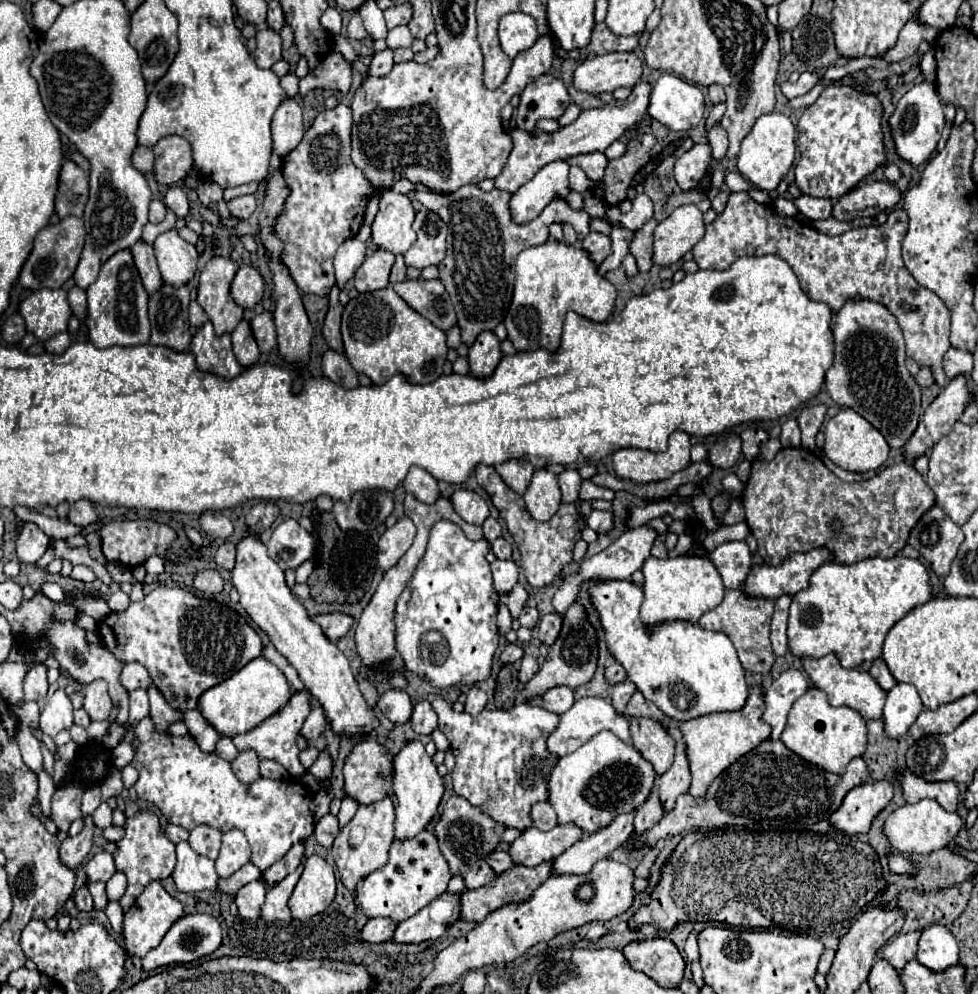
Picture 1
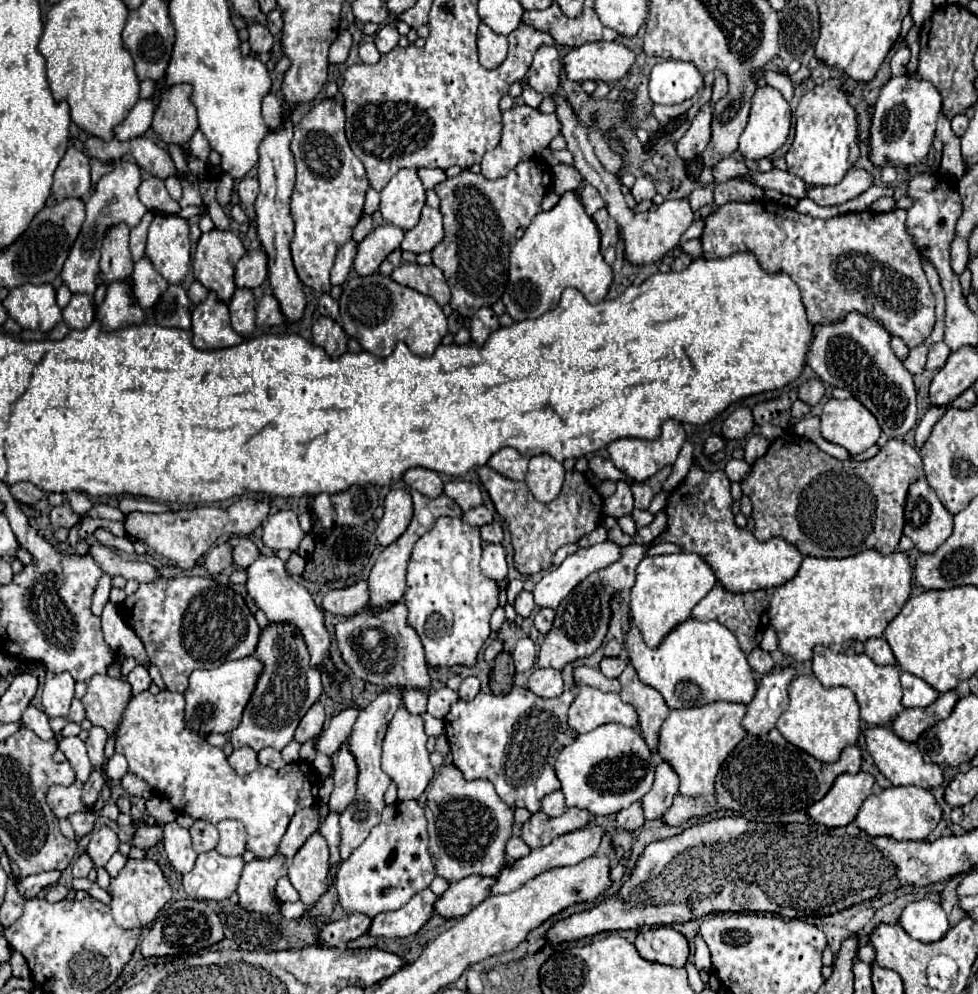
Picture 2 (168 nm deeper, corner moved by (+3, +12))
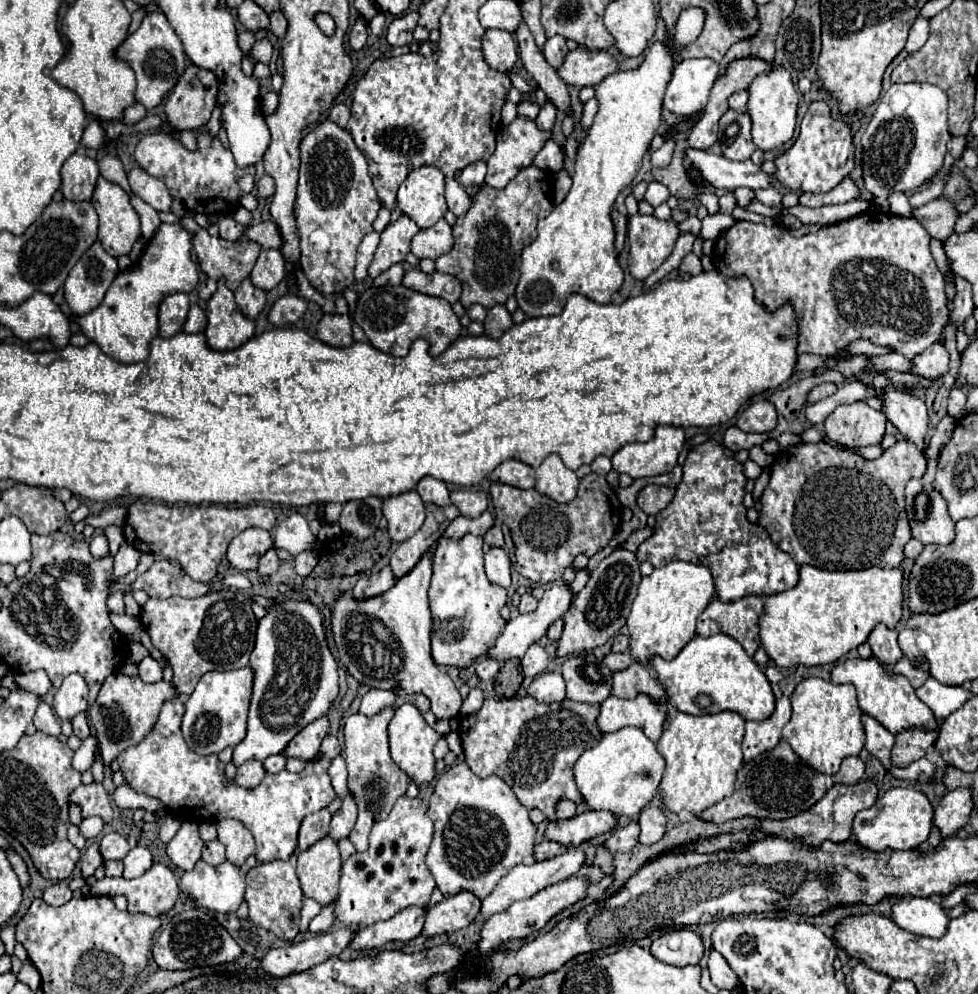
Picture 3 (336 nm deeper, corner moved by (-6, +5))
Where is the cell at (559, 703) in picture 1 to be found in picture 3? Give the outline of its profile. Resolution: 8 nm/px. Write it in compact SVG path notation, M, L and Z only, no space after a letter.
M540 673L528 687L528 693L542 703L560 703L566 699L566 683L560 673Z

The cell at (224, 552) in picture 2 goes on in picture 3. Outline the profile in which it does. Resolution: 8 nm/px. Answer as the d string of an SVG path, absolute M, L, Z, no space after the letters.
M248 529L236 535L228 547L228 561L230 567L236 571L250 571L256 569L260 555L264 555L272 547L272 537L264 529Z

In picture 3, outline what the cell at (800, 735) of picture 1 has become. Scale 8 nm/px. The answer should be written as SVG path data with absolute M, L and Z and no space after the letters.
M808 677L796 685L790 699L792 719L786 723L782 735L808 765L816 767L820 773L832 775L838 773L842 759L858 755L864 749L866 733L862 711L852 685L832 685L820 677Z

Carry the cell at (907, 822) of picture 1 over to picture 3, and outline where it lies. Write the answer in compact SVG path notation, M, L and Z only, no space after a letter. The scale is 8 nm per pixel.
M894 787L886 791L882 797L878 797L878 801L870 809L864 809L856 815L852 833L856 843L872 851L884 851L886 847L916 849L928 839L934 827L932 819L934 819L934 807L930 805L928 797L922 791L912 787Z

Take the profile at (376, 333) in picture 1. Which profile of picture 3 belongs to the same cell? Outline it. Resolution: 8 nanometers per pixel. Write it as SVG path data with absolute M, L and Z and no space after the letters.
M384 285L384 287L366 289L358 297L358 303L354 309L354 323L364 329L372 347L396 357L404 357L410 345L420 337L430 343L430 355L438 357L460 335L458 317L454 315L448 301L412 291L404 285L398 285L398 287Z

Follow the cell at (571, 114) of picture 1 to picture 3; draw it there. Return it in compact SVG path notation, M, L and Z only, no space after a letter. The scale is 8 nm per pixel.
M548 101L542 105L538 117L536 117L536 125L540 129L552 129L554 127L554 121L556 121L556 107Z

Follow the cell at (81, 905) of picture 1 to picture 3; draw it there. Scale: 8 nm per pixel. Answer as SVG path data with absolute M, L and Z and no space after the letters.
M92 843L92 845L84 851L84 855L82 855L82 859L80 859L82 877L84 877L84 879L92 877L94 871L96 871L102 863L104 863L104 859L102 859L102 855L100 855L100 851L98 851L98 843Z

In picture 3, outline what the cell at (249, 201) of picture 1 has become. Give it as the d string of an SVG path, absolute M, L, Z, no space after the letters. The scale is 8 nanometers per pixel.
M264 175L264 177L256 183L256 191L258 191L258 195L264 197L264 199L272 197L272 195L274 195L274 179L272 179L270 175Z

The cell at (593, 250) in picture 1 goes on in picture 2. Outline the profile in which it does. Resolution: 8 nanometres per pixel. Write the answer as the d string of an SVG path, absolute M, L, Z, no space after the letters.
M601 208L593 214L593 220L597 222L599 226L599 232L601 232L601 252L605 252L611 244L615 244L619 240L617 236L617 224L615 220L607 214L607 208Z

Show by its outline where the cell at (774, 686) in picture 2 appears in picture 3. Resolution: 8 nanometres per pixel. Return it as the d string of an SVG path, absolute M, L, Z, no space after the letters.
M780 695L776 699L774 713L768 719L764 719L764 721L748 721L746 723L746 735L744 735L744 741L742 741L744 761L750 761L756 755L772 749L780 741L782 727L790 721L790 717L792 717L790 697Z

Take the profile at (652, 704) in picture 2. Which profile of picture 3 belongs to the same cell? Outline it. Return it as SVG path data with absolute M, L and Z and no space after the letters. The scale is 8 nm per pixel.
M632 663L628 669L614 673L612 695L620 699L636 699L640 693L648 695L656 703L668 703L666 691L658 685L656 677L642 663Z

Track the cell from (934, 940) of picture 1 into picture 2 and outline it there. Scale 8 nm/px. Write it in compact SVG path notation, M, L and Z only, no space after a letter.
M915 900L907 904L899 916L899 926L915 940L935 942L949 930L947 914L941 904L931 900Z

